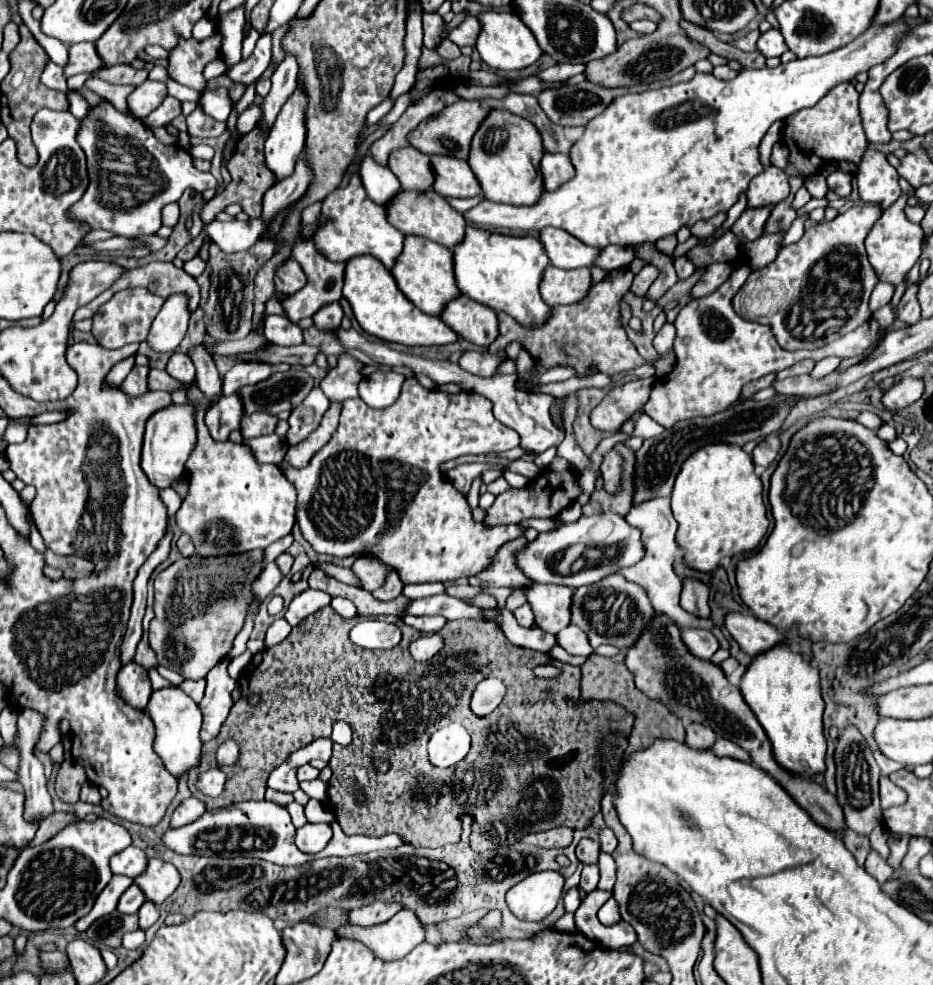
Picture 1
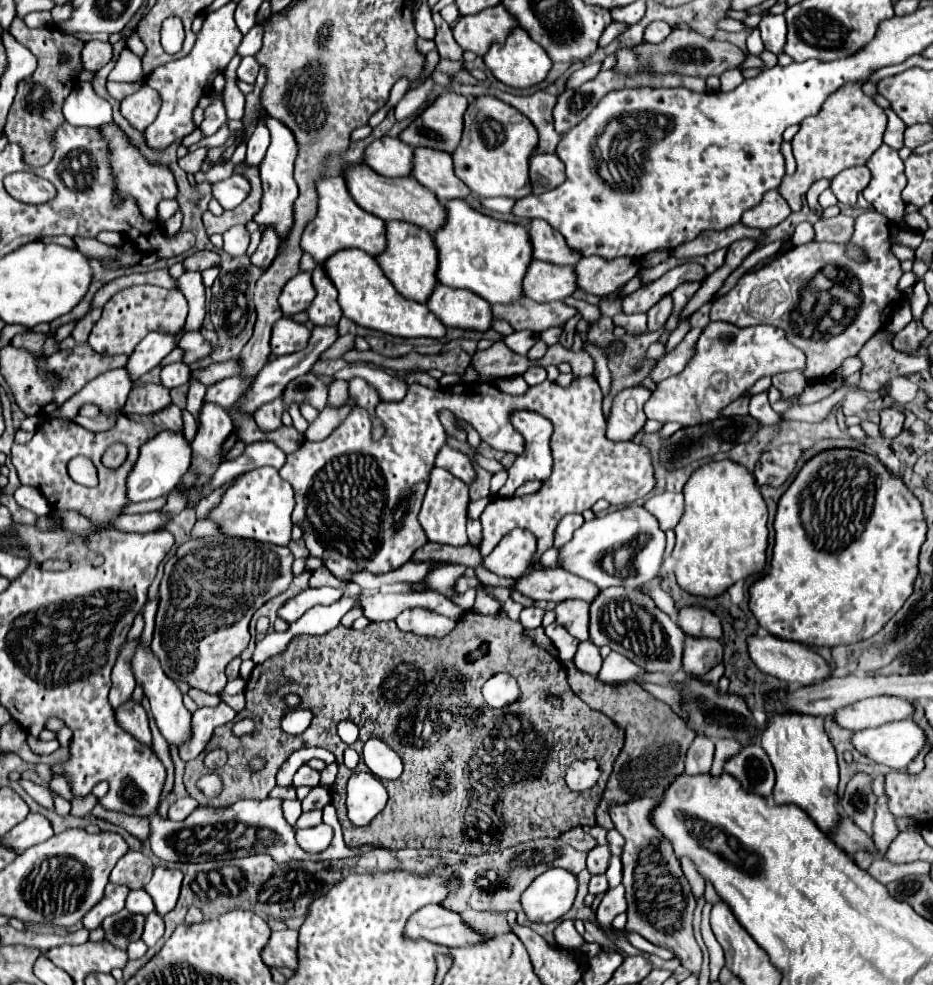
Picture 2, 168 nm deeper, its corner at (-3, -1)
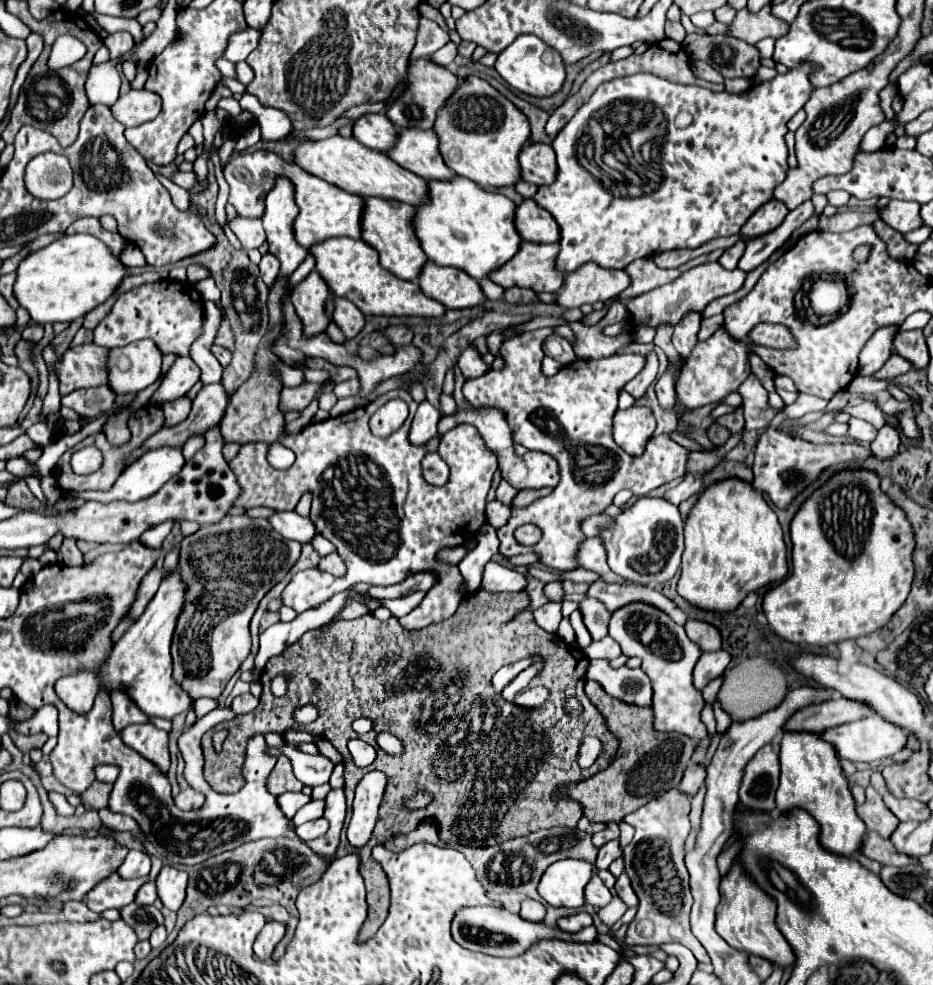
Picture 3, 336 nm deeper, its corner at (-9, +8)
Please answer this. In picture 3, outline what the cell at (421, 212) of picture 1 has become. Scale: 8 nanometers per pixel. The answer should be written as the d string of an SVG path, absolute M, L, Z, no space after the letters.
M329 137L321 141L305 141L295 151L295 161L299 167L303 167L307 173L317 175L349 193L355 193L359 197L381 197L391 201L409 203L413 207L419 207L423 203L429 203L429 185L419 175L399 167L387 153L373 151L363 147L355 137Z

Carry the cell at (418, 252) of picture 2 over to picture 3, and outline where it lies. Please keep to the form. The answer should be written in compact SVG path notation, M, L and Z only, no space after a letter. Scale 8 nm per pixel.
M379 197L365 199L365 211L363 211L363 239L379 253L379 263L405 281L415 281L423 269L423 263L427 263L425 251L421 249L421 243L417 241L415 229L413 229L413 217L415 207L407 203L387 201Z

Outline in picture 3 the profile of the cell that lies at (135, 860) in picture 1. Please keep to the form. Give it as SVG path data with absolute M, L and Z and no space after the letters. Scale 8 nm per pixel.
M131 849L117 873L125 879L133 879L133 877L147 877L149 871L151 871L149 855L139 849Z

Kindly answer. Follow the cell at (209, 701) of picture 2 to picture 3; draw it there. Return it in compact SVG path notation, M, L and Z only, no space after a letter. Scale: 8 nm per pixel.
M199 697L199 699L195 699L195 703L193 703L197 717L203 717L205 713L213 711L217 705L219 705L219 701L217 701L217 699L211 699L211 697Z

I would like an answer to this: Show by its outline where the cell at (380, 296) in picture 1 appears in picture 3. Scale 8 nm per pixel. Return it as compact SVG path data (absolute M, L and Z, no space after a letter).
M329 239L313 245L311 253L317 261L319 275L327 281L333 295L349 299L365 315L399 315L399 317L443 317L445 307L435 299L423 295L415 281L397 279L393 273L379 265L377 251L365 241L355 239Z

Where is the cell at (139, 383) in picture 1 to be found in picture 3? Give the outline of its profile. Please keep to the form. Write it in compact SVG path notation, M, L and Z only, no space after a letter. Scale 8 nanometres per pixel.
M179 397L177 401L167 401L165 405L161 405L163 413L165 413L165 425L177 425L181 423L189 411L191 411L191 401L189 397Z

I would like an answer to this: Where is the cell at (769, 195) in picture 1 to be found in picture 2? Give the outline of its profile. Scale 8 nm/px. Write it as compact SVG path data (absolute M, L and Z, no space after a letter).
M771 190L763 196L763 202L759 206L747 210L741 218L741 222L749 228L759 228L759 230L769 230L777 224L781 224L787 216L791 214L791 208L783 198L779 198L777 190Z

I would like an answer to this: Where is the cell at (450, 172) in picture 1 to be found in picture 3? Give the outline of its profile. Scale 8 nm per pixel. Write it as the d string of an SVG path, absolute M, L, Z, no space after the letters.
M405 129L399 133L397 145L389 151L389 157L403 169L427 179L427 181L449 181L457 175L441 161L439 141L433 131Z

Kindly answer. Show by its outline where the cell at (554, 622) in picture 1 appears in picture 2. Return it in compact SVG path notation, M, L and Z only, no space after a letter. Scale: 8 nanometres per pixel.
M561 602L555 608L557 622L567 628L579 642L589 640L589 604L587 602Z

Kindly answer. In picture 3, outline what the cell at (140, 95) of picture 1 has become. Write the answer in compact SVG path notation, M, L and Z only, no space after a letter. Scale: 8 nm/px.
M131 89L127 95L119 97L115 105L111 105L111 111L125 127L137 127L157 117L161 111L161 97L147 89Z

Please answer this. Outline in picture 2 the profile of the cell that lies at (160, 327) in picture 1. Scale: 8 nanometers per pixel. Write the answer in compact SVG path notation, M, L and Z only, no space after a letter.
M147 334L147 338L143 338L135 346L133 354L129 356L129 360L125 364L131 382L137 384L139 378L143 374L147 374L151 368L155 368L173 348L175 348L175 336Z

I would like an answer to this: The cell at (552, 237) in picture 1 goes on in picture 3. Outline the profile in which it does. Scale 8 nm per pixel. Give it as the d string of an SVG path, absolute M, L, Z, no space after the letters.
M525 199L517 205L517 231L523 241L533 243L557 243L561 239L557 221L549 217L549 211L537 207L533 199Z

